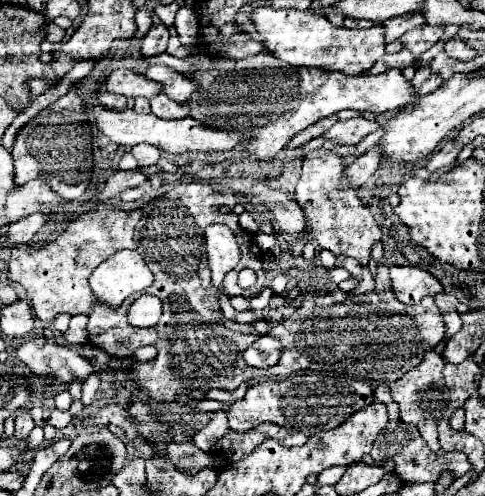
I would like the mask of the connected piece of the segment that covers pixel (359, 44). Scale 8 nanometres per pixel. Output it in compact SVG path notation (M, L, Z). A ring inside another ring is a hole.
M261 6L253 12L253 24L263 36L263 44L269 48L269 52L287 64L327 68L345 72L349 76L369 70L385 54L387 44L381 24L375 24L369 30L349 30L343 26L333 26L323 14L315 14L311 10L275 10Z

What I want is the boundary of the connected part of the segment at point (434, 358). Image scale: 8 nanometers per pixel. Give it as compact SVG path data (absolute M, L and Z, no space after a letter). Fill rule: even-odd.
M431 350L423 356L423 362L409 370L403 378L389 382L391 388L391 398L399 404L399 414L403 422L415 424L423 436L423 440L427 442L427 446L431 450L439 450L439 440L437 440L437 420L443 416L443 412L447 410L449 404L449 390L443 386L443 358Z

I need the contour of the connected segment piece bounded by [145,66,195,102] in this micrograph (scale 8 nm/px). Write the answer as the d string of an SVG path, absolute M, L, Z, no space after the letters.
M151 66L145 76L159 82L163 86L163 92L175 102L187 102L195 92L195 82L169 66Z

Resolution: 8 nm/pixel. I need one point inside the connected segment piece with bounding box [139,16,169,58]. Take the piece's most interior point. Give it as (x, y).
(155, 42)

